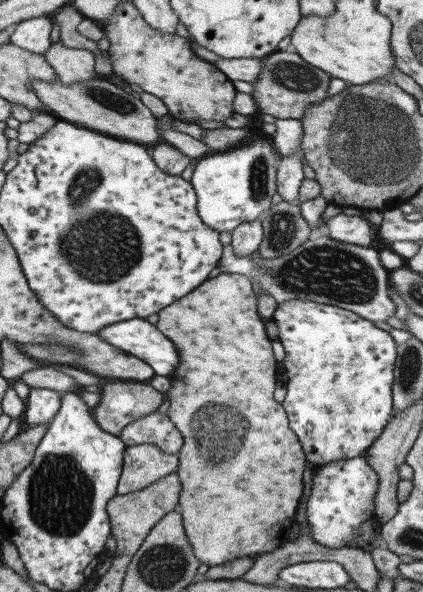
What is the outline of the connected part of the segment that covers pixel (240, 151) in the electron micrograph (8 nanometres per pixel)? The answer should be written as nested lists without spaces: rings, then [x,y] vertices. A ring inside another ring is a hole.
[[[251,129],[250,133],[254,135],[248,140],[243,140],[239,145],[224,151],[210,151],[194,164],[189,183],[195,192],[196,210],[201,222],[215,231],[228,230],[230,232],[241,222],[260,219],[262,213],[272,206],[270,197],[275,192],[275,172],[280,154],[261,131]]]

